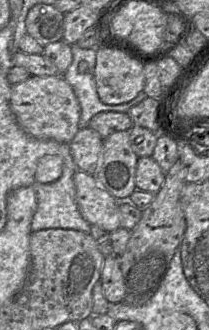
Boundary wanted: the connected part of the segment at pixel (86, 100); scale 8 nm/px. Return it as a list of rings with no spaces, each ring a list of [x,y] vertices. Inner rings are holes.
[[[76,43],[71,45],[73,60],[63,74],[63,78],[72,87],[81,106],[80,128],[89,127],[91,118],[102,111],[128,112],[130,108],[146,99],[142,90],[128,103],[107,105],[98,96],[95,83],[95,65],[97,48],[83,49]]]

